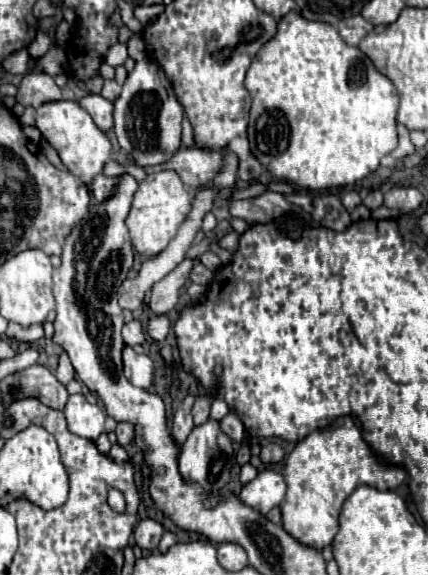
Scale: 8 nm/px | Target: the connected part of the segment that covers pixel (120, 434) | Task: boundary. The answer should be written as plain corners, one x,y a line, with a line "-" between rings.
119,423
117,425
117,429
115,429
115,433
117,433
117,443
121,445
121,447
125,447
125,445
129,445
131,441
133,441
133,425
129,425
129,423

